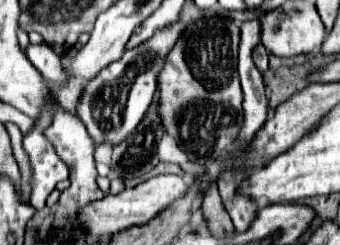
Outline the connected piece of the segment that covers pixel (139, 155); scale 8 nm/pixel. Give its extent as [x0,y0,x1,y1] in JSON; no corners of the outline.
[112,101,164,179]

